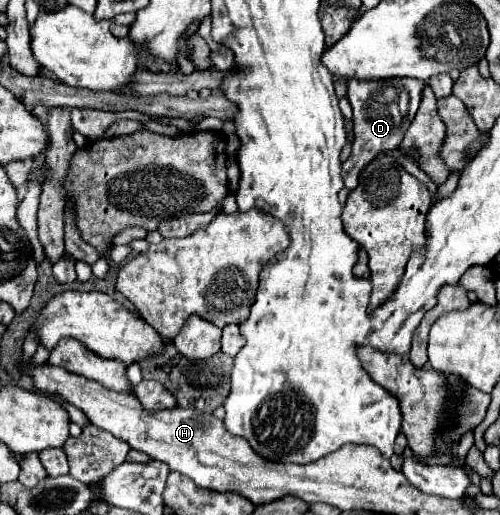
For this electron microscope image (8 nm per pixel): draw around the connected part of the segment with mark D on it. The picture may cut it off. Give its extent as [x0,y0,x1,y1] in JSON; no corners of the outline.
[343,81,423,189]

